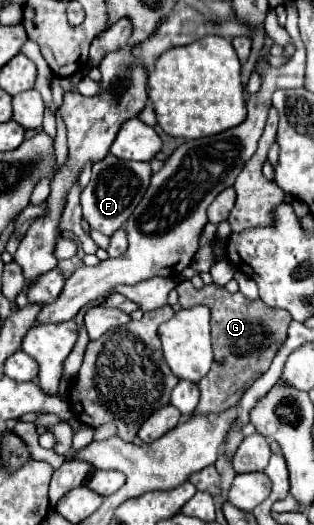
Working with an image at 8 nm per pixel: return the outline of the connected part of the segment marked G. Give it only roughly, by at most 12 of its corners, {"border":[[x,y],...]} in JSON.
{"border":[[217,283],[177,285],[181,307],[211,309],[213,367],[195,415],[259,379],[291,315]]}

